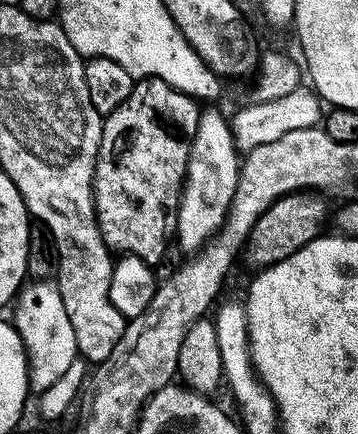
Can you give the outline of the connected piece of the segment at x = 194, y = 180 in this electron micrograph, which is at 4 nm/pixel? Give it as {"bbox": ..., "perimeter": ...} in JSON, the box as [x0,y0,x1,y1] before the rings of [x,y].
{"bbox":[174,107,240,255],"perimeter":[[[208,107],[201,112],[200,122],[196,128],[196,138],[192,141],[192,154],[188,157],[188,174],[184,177],[184,192],[180,195],[180,207],[174,214],[174,241],[191,255],[203,247],[211,237],[216,236],[225,218],[228,208],[234,199],[236,184],[240,178],[240,162],[235,141],[232,140],[232,126],[227,116],[223,117],[218,110]]]}

